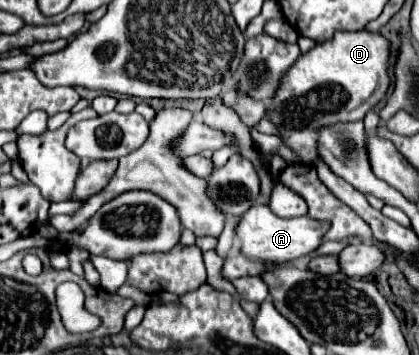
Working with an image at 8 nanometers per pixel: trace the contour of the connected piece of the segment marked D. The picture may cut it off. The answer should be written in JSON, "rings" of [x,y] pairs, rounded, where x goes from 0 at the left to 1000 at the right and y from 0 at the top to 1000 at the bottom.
{"rings":[[[881,85],[804,90],[790,113],[757,124],[733,152],[718,152],[709,186],[699,186],[656,282],[637,304],[637,327],[675,377],[680,406],[723,445],[723,456],[757,451],[752,394],[766,349],[842,344],[862,338],[928,254],[933,220],[924,203],[933,158],[933,118]]]}

